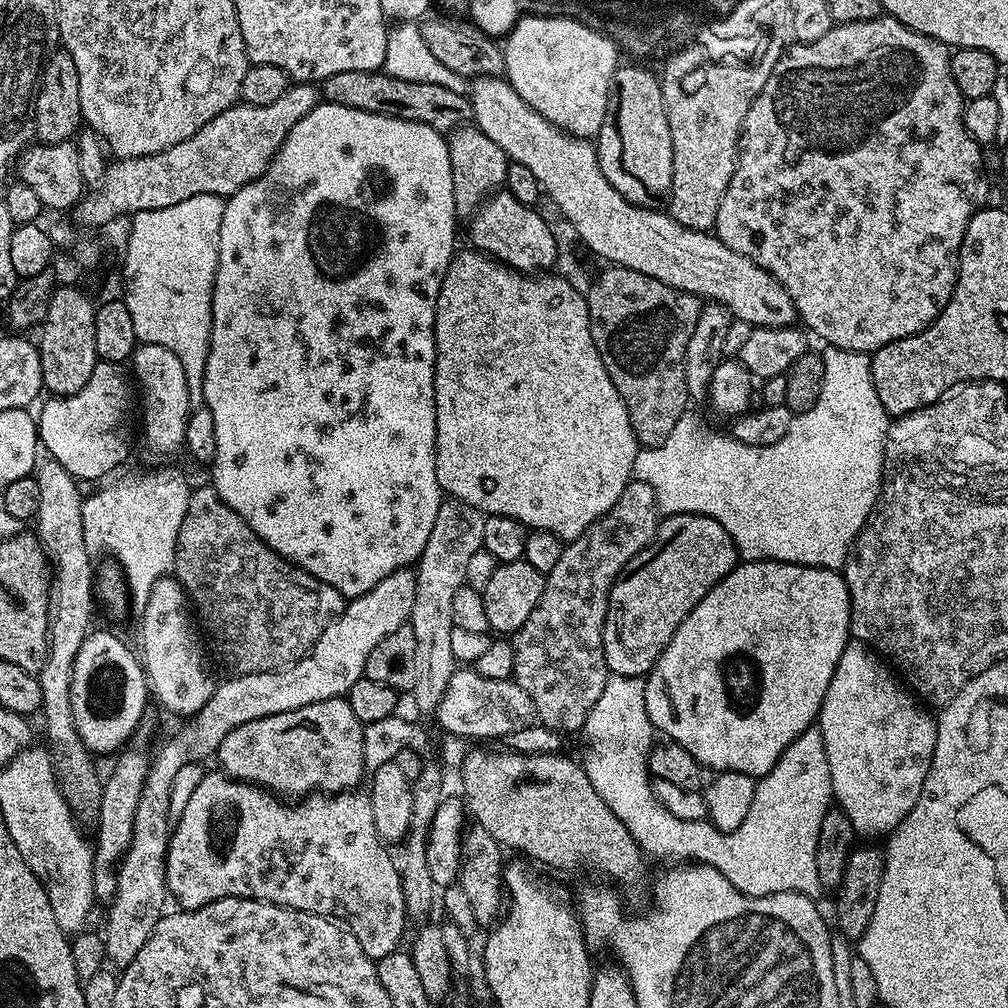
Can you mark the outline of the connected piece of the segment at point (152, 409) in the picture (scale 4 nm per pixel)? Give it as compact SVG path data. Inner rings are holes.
M140 344L132 354L130 368L138 385L139 403L140 400L144 403L145 438L160 452L172 452L176 447L179 449L184 442L188 414L194 406L186 390L186 370L182 370L178 354L174 354L174 350L166 350L166 346Z

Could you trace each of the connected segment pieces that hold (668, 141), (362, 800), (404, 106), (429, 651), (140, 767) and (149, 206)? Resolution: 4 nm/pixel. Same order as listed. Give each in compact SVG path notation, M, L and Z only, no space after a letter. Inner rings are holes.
M636 64L617 67L612 75L612 90L608 93L607 119L595 141L596 157L602 168L612 168L605 178L612 178L610 186L631 204L643 208L663 209L672 193L674 182L674 146L670 122L666 122L666 106L662 102L660 76ZM620 154L622 158L610 158Z
M219 770L209 771L198 782L194 794L190 794L190 802L186 802L186 810L175 821L168 837L168 891L171 899L177 900L181 909L201 908L215 900L241 896L251 900L265 900L271 904L281 904L294 910L306 910L319 916L331 916L337 922L343 922L348 931L358 938L362 950L374 962L386 954L397 951L401 947L400 939L404 936L404 923L410 920L408 907L404 901L404 891L400 881L400 870L397 861L387 852L385 841L380 839L374 826L374 814L370 810L368 793L364 790L345 790L335 794L309 794L297 799L295 803L285 802L279 795L273 794L255 784L247 784L244 780L233 780Z
M346 70L342 74L330 74L330 78L322 82L322 96L329 104L402 118L406 122L422 122L422 126L430 126L441 134L465 127L472 120L472 102L465 93L446 90L446 86L434 82L406 82L406 78L394 78L383 70Z
M445 499L438 510L438 518L434 518L434 530L430 530L430 542L426 542L426 550L422 550L416 568L416 593L414 594L414 610L410 617L410 623L414 630L414 686L410 693L410 699L416 703L420 712L435 713L436 707L442 702L442 694L446 694L446 686L450 678L458 670L458 661L450 650L450 634L453 630L454 618L453 603L454 594L460 588L465 587L466 566L469 559L484 546L484 518L485 513L479 512L474 506L470 506L461 500Z
M124 750L119 753L120 758L112 768L109 776L103 777L104 789L100 795L100 809L94 821L96 827L96 840L94 836L94 847L92 849L92 861L94 862L94 897L97 901L111 902L118 890L118 876L120 874L120 863L124 861L125 854L130 850L130 842L134 838L134 814L138 811L138 798L142 796L142 786L146 782L149 761L144 761L140 752L128 752Z
M296 82L286 90L286 94L282 94L282 98L270 102L270 106L243 102L233 104L218 114L218 118L210 118L202 130L158 154L113 159L107 165L103 182L81 196L76 207L71 209L71 219L81 229L94 230L90 228L100 228L123 212L135 214L178 206L178 202L186 202L186 198L194 198L198 194L230 197L242 190L242 186L264 175L282 142L286 142L290 130L294 130L294 126L298 126L298 122L302 122L305 114L314 110L317 103L317 85Z

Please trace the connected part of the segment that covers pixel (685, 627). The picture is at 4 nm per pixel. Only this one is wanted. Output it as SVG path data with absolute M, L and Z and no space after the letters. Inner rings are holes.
M745 560L737 563L715 586L705 594L690 610L690 614L678 626L670 642L662 650L652 671L645 679L646 714L657 733L665 732L667 739L674 744L686 746L690 754L705 769L713 768L713 773L737 772L749 778L761 778L774 770L775 764L783 756L792 742L807 728L817 723L820 707L826 698L830 678L842 658L842 650L847 646L852 631L852 603L843 575L828 566L811 564L787 564L785 560Z

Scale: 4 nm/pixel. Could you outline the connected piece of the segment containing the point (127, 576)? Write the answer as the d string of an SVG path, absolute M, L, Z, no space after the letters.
M152 468L149 472L128 472L121 480L97 490L93 496L84 496L82 526L84 541L93 554L107 554L117 560L124 570L124 581L128 584L128 595L133 609L142 610L150 602L154 584L173 571L176 563L178 530L182 530L182 518L186 518L186 506L192 497L188 480L176 468Z

